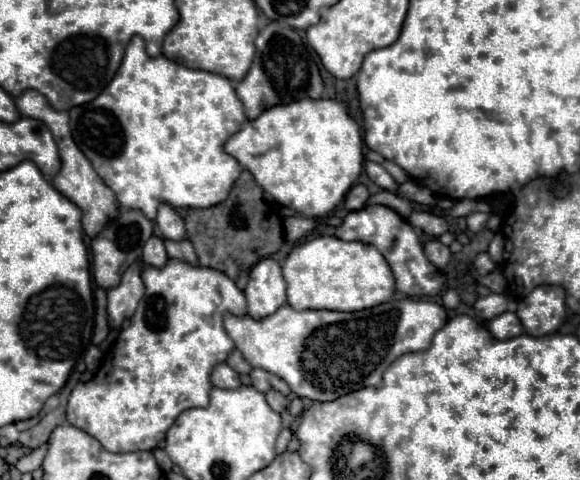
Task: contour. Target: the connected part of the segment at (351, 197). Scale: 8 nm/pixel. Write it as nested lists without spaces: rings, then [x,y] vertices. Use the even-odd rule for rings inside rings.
[[[357,184],[349,190],[349,194],[345,196],[345,202],[343,202],[343,208],[345,210],[361,210],[369,200],[369,192],[363,184]]]

